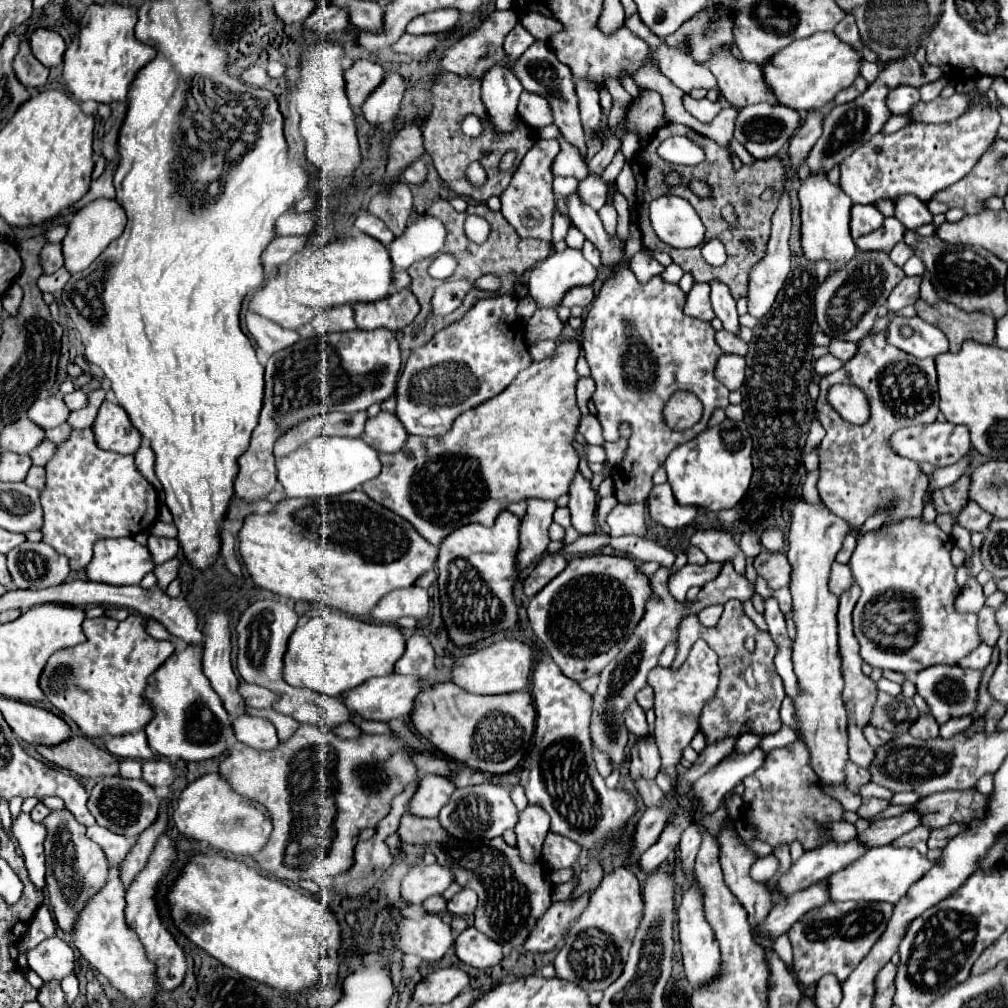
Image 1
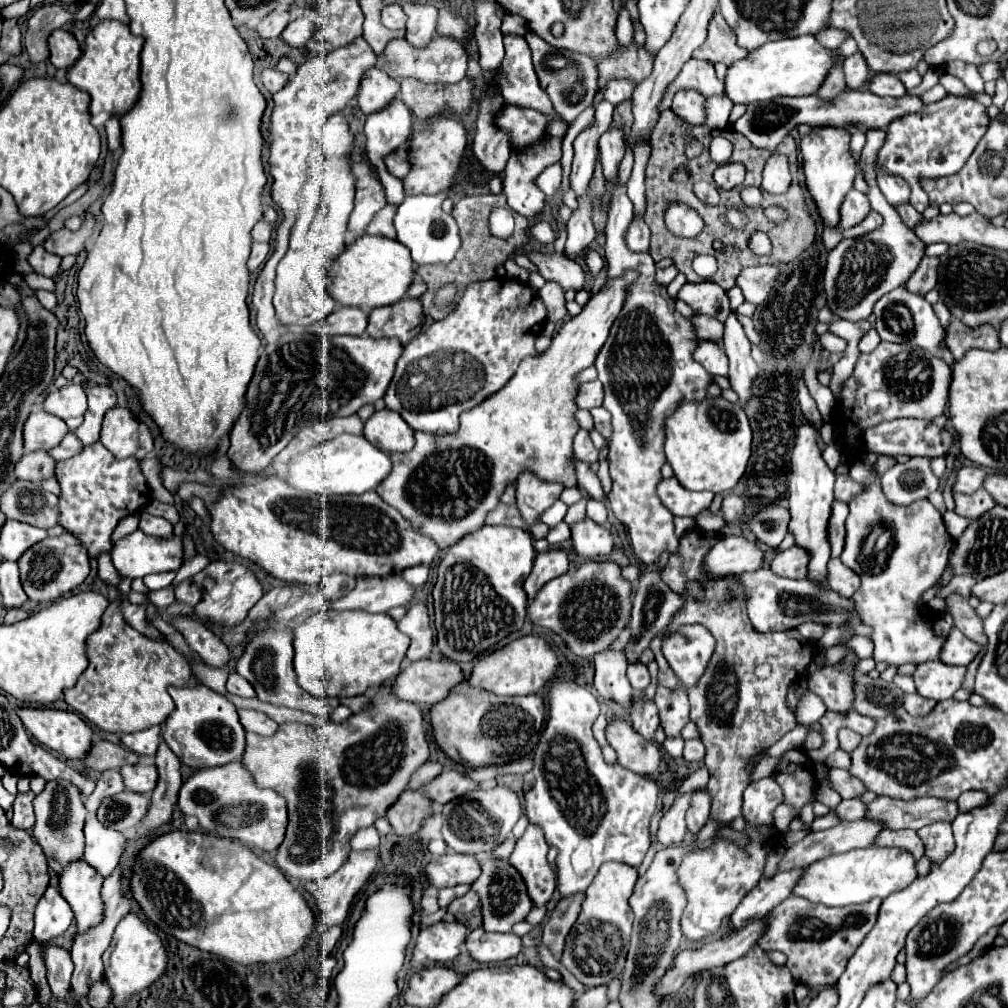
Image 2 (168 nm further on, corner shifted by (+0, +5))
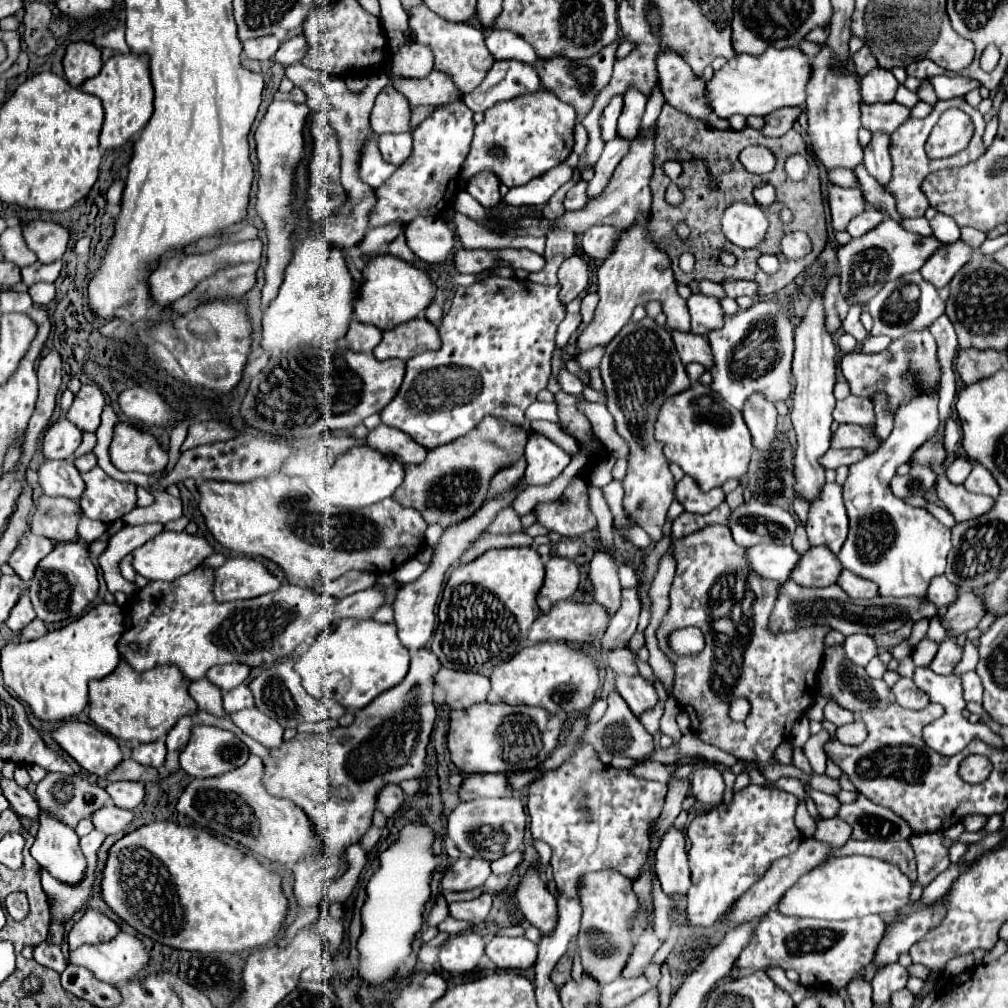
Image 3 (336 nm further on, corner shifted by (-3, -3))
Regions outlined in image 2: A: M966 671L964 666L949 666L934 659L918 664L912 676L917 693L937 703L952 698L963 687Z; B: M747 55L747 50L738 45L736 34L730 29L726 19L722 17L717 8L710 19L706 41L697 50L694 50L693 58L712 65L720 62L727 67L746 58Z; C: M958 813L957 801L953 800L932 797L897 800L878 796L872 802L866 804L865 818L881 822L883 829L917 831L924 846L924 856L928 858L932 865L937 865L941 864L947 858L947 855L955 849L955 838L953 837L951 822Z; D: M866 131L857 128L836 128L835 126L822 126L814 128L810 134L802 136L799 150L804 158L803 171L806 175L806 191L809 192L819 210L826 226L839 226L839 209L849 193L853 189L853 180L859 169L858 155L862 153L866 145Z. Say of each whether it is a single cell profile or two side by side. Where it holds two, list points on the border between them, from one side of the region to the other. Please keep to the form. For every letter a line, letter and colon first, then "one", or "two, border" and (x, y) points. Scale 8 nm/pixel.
A: one
B: one
C: two, border (950, 823), (948, 821), (939, 821), (922, 826), (916, 830)
D: two, border (851, 130), (850, 148), (857, 155)

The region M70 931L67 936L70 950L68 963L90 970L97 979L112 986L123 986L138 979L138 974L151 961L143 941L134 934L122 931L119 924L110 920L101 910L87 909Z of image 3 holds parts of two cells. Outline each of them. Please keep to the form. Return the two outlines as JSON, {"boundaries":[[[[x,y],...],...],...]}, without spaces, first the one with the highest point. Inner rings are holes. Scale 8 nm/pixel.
{"boundaries":[[[[101,910],[85,911],[82,918],[73,924],[67,936],[69,950],[75,951],[84,945],[100,945],[103,942],[113,940],[122,932],[119,924],[110,920]]],[[[124,931],[117,934],[113,940],[100,945],[80,946],[77,950],[70,951],[68,958],[68,963],[90,970],[97,979],[116,987],[138,979],[138,974],[147,968],[149,961],[151,955],[143,941],[134,934],[127,934]]]]}

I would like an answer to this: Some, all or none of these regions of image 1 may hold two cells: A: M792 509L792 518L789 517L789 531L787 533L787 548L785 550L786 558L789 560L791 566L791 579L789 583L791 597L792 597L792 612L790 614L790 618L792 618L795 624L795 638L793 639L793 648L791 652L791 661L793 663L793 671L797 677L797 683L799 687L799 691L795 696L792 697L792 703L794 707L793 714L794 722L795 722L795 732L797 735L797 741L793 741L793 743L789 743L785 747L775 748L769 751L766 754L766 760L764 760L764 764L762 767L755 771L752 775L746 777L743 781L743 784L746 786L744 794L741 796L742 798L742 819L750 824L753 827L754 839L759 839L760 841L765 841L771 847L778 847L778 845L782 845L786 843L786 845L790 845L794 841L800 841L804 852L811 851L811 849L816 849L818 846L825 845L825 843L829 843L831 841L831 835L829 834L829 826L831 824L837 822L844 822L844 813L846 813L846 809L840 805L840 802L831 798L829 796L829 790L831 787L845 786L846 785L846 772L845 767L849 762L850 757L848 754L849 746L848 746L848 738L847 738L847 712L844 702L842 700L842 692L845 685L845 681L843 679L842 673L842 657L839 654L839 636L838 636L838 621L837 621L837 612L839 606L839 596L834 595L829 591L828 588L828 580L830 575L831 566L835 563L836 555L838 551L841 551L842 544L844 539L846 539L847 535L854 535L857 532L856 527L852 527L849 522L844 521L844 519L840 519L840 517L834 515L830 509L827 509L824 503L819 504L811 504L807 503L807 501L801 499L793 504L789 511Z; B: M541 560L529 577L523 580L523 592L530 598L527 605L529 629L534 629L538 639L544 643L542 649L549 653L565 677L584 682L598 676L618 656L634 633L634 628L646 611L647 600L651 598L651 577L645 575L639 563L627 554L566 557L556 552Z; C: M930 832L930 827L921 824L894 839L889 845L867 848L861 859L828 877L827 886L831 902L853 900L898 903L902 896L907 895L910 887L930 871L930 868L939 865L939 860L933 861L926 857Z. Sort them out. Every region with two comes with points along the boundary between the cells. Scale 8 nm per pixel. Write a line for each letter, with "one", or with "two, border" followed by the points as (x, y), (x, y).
A: two, border (797, 741), (799, 740), (806, 747), (808, 764), (815, 775), (816, 785), (828, 796)
B: two, border (568, 557), (565, 567), (530, 598)
C: two, border (889, 845), (912, 847), (925, 855)

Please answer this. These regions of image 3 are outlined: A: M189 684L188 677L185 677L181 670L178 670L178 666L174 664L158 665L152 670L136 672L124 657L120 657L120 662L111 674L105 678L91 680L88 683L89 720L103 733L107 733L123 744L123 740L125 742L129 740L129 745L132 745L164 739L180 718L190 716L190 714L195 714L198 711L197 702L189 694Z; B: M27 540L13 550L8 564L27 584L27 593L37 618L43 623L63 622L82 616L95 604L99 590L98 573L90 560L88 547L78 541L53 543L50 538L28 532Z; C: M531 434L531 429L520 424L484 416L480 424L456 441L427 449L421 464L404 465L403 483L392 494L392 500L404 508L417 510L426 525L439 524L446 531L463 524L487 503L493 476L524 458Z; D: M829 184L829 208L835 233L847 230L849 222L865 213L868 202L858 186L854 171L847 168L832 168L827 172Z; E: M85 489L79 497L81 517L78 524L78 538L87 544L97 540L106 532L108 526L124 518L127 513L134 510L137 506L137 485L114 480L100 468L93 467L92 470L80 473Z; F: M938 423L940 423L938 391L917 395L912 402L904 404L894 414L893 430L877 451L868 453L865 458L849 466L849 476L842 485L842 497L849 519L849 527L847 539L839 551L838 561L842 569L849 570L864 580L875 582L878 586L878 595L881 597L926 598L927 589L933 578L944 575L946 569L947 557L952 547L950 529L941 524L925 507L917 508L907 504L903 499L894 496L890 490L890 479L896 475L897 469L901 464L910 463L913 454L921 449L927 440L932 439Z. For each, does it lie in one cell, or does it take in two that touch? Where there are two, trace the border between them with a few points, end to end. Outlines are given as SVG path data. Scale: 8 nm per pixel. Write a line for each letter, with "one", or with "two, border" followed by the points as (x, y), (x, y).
A: one
B: two, border (55, 544), (52, 550), (36, 565), (27, 583)
C: one
D: two, border (830, 183), (832, 182), (842, 187), (857, 184)
E: two, border (81, 515), (83, 513), (91, 519), (103, 521), (108, 525)
F: one

